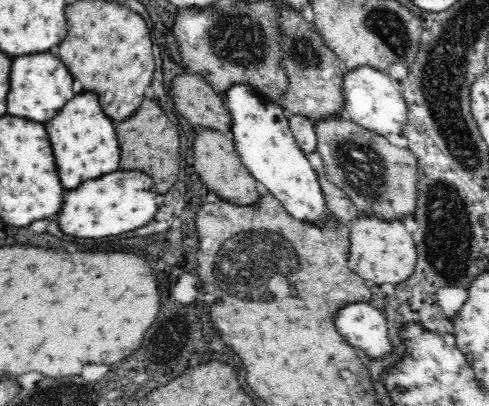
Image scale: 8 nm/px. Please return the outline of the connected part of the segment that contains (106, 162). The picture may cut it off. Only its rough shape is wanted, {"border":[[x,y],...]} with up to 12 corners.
{"border":[[94,92],[46,122],[64,188],[120,166]]}

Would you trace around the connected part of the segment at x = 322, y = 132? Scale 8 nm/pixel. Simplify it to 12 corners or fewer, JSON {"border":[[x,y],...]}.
{"border":[[344,115],[315,124],[328,180],[384,222],[415,218],[418,160]]}

